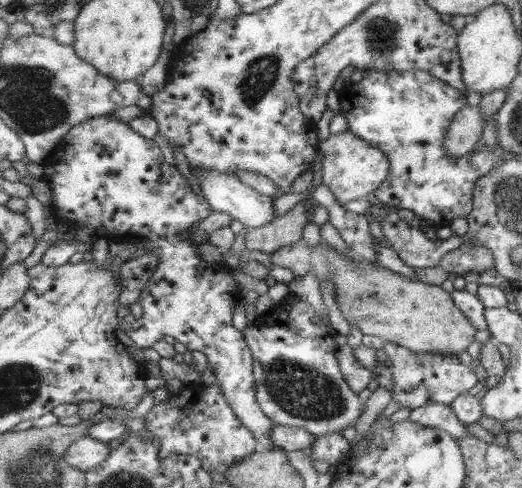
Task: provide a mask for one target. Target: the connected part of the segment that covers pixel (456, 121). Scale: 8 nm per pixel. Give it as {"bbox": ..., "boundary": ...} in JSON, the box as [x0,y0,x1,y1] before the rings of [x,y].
{"bbox":[444,104,486,157],"boundary":[[[465,104],[450,121],[449,134],[444,142],[450,155],[460,157],[472,151],[474,144],[481,140],[484,122],[486,117],[478,105]]]}

